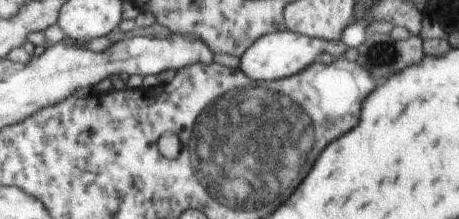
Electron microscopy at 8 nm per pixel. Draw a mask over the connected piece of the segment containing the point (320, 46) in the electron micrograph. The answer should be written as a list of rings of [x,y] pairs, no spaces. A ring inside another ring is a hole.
[[[289,29],[270,33],[254,41],[254,44],[241,57],[241,68],[252,80],[275,81],[294,76],[304,69],[320,61],[319,55],[329,53],[333,57],[341,58],[348,47],[341,41],[325,41],[303,34],[292,32]]]

